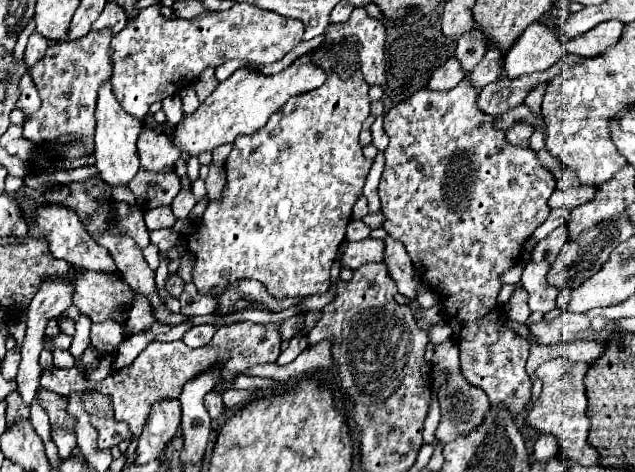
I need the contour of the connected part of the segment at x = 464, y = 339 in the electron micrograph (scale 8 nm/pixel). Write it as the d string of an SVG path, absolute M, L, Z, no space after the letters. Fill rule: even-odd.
M472 28L464 32L454 52L466 72L464 80L444 94L420 90L386 112L384 130L390 144L384 150L386 162L378 194L386 218L384 230L406 246L418 274L442 298L446 322L454 330L452 336L460 346L462 376L472 386L482 388L492 404L502 404L516 416L528 404L532 392L532 382L524 370L530 344L516 332L498 326L502 308L496 304L496 296L502 286L500 274L520 260L524 242L548 218L548 198L556 188L556 180L552 172L540 164L534 150L512 146L506 140L506 132L494 128L494 118L478 108L476 100L480 90L476 90L468 78L486 50L484 30Z

